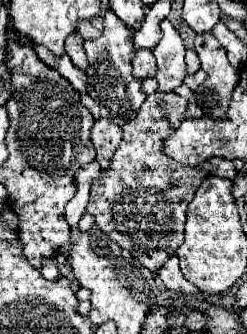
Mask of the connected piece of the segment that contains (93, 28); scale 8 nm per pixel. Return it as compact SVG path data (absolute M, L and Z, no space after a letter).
M96 17L94 21L84 21L82 25L78 25L78 33L84 39L98 39L102 35L102 23L104 23L104 17Z

